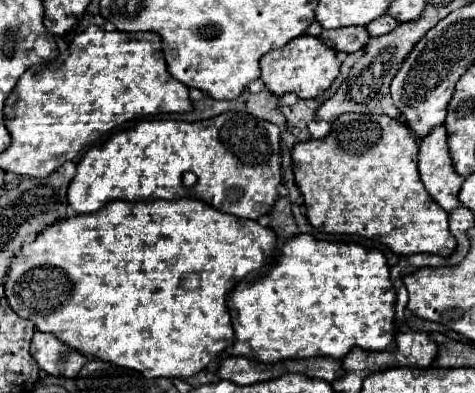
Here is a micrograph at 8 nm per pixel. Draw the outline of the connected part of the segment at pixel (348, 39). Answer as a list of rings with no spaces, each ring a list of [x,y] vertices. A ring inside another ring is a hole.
[[[354,26],[354,28],[338,28],[338,30],[322,30],[318,36],[326,46],[334,48],[336,52],[356,52],[368,42],[368,34],[364,26]]]

